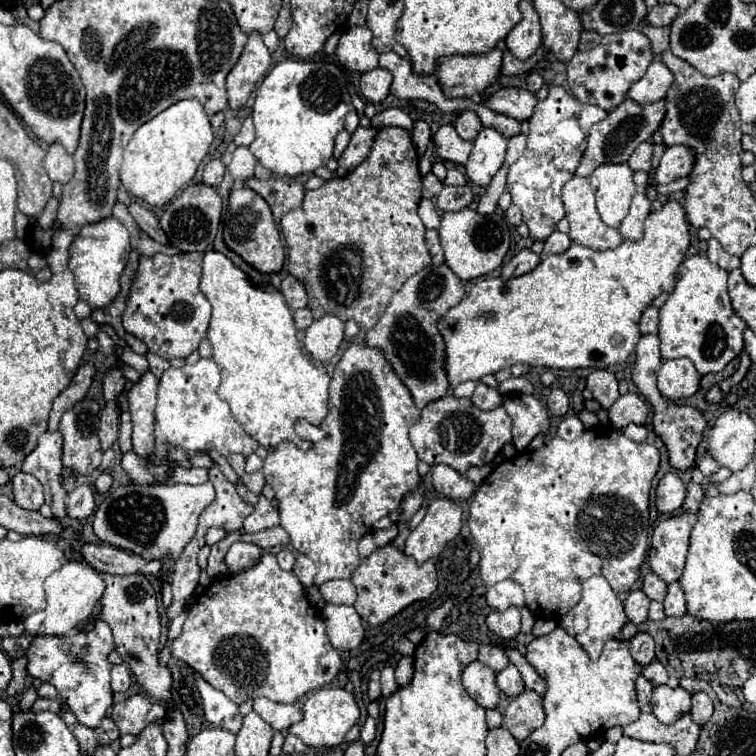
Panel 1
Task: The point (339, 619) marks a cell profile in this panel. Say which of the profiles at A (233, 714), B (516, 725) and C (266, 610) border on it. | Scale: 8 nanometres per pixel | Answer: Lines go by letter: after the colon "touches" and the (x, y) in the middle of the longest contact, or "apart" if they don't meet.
A: apart
B: apart
C: touches (328, 635)

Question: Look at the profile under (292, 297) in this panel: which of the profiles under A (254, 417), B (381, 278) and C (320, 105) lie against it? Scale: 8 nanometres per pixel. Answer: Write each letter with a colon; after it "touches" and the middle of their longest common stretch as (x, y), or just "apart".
A: touches (288, 305)
B: touches (302, 284)
C: apart

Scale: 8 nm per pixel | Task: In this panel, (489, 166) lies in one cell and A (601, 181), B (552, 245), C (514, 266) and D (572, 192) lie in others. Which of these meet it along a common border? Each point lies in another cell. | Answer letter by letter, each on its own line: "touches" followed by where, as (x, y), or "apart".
A: apart
B: apart
C: apart
D: apart

